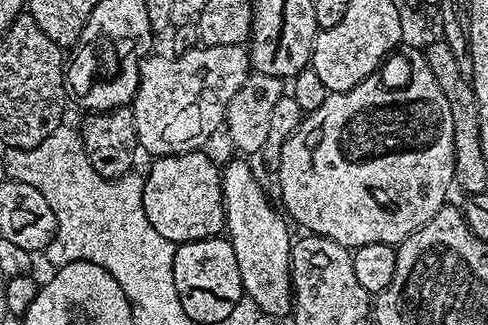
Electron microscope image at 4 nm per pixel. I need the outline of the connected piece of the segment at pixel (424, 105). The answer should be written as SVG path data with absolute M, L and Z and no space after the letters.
M417 51L417 54L413 57L413 70L409 73L409 82L406 85L401 85L398 89L388 89L383 82L380 81L380 76L374 75L366 79L366 81L359 82L355 87L348 89L346 93L330 93L329 97L323 103L323 107L319 107L315 111L304 114L301 119L301 126L295 131L295 135L291 135L291 139L287 139L287 143L283 143L283 155L279 159L279 167L275 170L275 177L277 177L277 185L281 188L281 201L280 204L283 206L285 204L284 212L288 214L294 222L298 221L302 225L302 230L308 231L310 234L316 235L318 237L326 237L331 239L335 243L344 245L346 249L352 251L363 247L367 243L383 243L384 245L392 245L394 247L401 244L401 242L407 240L411 234L413 234L416 229L426 225L429 220L440 211L441 208L447 203L447 198L445 197L449 193L449 188L452 190L454 188L455 182L453 180L453 172L455 171L455 123L451 119L451 105L447 103L447 95L443 95L443 90L439 88L439 83L435 83L435 75L431 75L431 67L427 67L427 59L425 58L424 52Z

